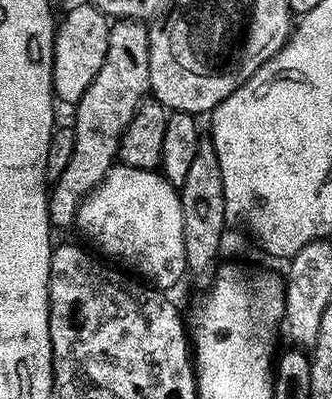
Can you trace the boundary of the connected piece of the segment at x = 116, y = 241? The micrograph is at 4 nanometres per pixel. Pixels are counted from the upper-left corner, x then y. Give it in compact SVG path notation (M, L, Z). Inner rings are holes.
M119 163L113 165L112 170L101 179L98 188L92 190L81 201L76 212L75 228L84 232L85 239L89 241L87 244L93 250L101 249L101 251L96 251L101 254L109 253L113 257L113 259L111 258L113 262L121 261L121 263L116 263L123 266L125 270L139 275L147 284L161 291L172 291L172 288L188 273L186 243L182 239L180 194L177 186L170 184L155 169L139 169L138 167L128 167Z

